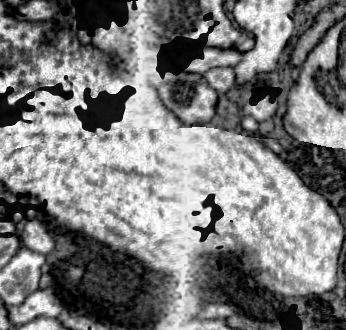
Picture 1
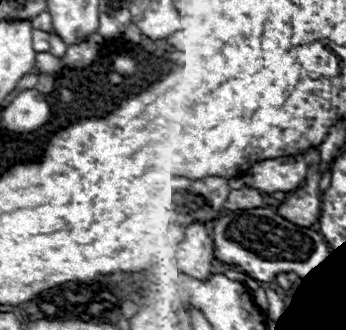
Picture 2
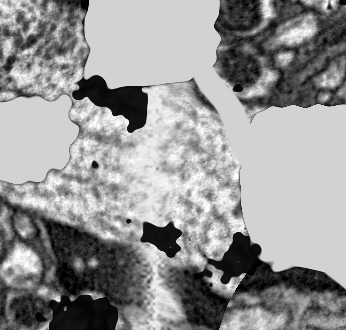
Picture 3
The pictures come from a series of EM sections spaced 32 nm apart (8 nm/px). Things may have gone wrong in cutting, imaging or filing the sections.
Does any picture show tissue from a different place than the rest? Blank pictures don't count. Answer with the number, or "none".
none

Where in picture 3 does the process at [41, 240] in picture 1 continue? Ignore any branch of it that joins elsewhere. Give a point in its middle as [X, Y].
[24, 228]

